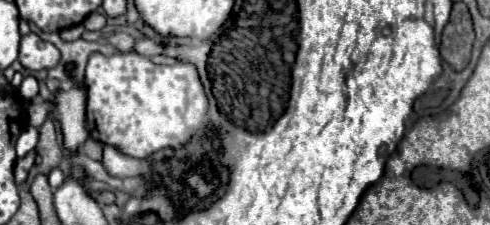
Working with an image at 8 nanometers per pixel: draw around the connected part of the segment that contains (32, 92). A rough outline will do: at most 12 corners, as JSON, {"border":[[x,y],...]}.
{"border":[[25,76],[19,94],[33,102],[39,98],[39,82]]}

